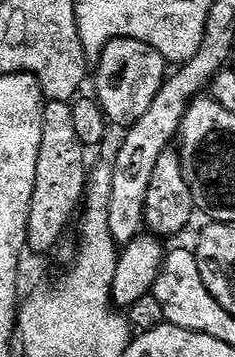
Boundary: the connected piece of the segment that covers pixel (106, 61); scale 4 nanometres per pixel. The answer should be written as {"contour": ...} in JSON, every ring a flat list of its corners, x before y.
{"contour":[[117,38,106,45,102,54,96,59,98,75,93,75,93,93,96,101,102,105,106,113,106,121,111,127,122,126,129,128,152,108,152,100,156,100,156,92,166,82,168,77,168,63,166,57,156,48,144,44,140,40,131,38]]}

